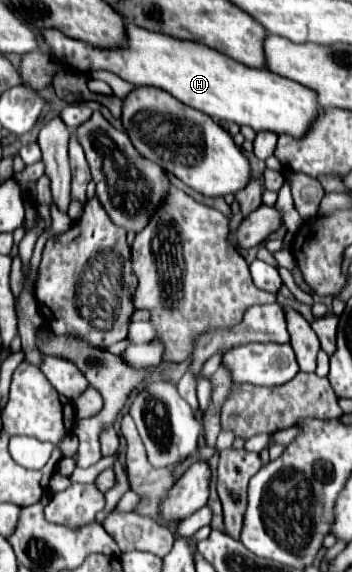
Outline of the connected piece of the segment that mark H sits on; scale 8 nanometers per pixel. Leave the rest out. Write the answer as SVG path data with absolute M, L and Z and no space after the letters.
M126 24L128 46L122 50L102 50L92 48L86 42L72 40L58 30L42 30L44 40L52 46L54 58L64 68L74 68L76 72L108 70L118 74L122 80L136 86L154 86L172 94L176 100L190 108L210 114L214 120L246 124L254 132L268 130L274 134L288 134L296 140L310 132L314 118L320 114L320 104L316 92L282 78L264 68L246 68L238 60L222 56L204 44L174 40L172 36L160 36L158 32L146 32Z

